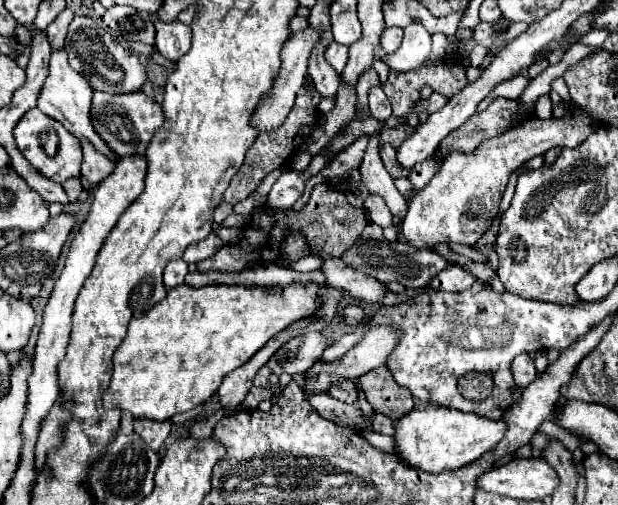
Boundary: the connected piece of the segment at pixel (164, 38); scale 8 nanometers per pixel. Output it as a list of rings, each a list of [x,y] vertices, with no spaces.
[[[156,21],[154,27],[156,27],[156,47],[166,59],[178,61],[184,53],[188,53],[190,35],[192,35],[188,25],[180,21],[172,21],[172,23]]]

